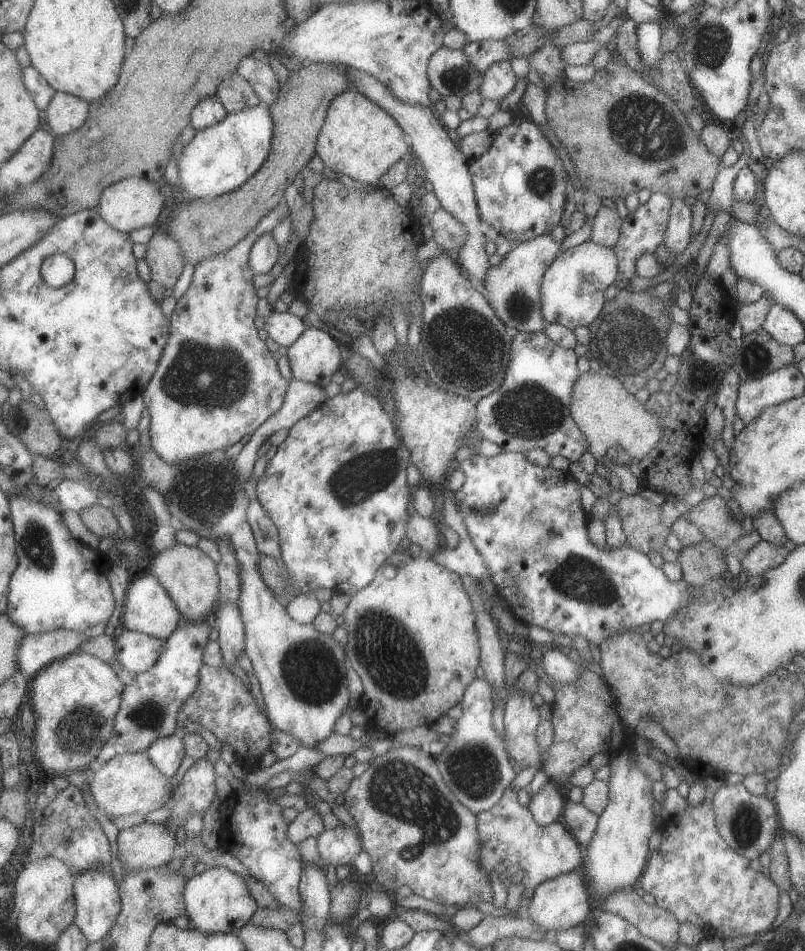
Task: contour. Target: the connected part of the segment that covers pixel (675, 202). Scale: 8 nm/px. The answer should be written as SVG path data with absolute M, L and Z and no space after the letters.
M673 197L670 201L667 228L661 245L665 245L671 252L679 254L691 242L691 207L679 197Z

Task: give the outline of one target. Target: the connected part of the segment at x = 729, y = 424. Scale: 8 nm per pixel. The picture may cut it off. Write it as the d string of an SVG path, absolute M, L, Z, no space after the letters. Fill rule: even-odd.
M733 366L725 368L722 379L717 385L714 402L723 413L723 430L721 430L721 442L727 450L731 450L734 444L733 418L736 415L736 394L740 378Z

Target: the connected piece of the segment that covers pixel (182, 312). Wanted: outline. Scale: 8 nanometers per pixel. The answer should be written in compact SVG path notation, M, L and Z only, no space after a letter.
M286 200L275 210L271 210L257 224L257 228L236 247L203 259L195 266L189 288L177 300L171 316L172 336L156 374L143 394L145 407L151 416L152 445L170 463L227 449L237 444L247 434L252 436L285 402L290 381L283 378L283 374L279 372L273 352L269 351L255 326L259 296L258 288L253 284L256 272L250 265L250 256L256 239L271 231L285 216L290 217L290 206Z

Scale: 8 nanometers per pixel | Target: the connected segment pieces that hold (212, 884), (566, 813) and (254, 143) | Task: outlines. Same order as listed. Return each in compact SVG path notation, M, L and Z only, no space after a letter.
M210 866L209 869L188 880L184 890L186 914L190 927L204 933L238 933L258 912L260 904L252 894L245 878L225 866Z
M566 801L566 806L559 818L569 828L571 834L576 838L582 847L587 846L595 832L598 816L587 810L582 803Z
M261 104L229 113L223 122L196 131L179 158L177 190L186 192L190 198L214 199L241 188L272 154L275 128L271 107Z

